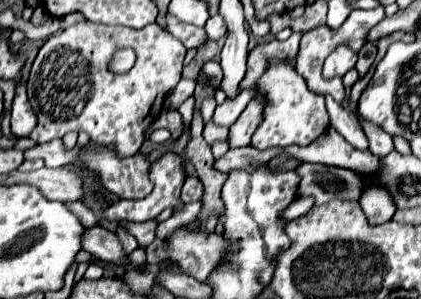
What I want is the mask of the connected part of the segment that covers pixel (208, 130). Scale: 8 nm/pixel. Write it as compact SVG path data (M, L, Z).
M208 122L208 124L204 126L204 138L206 138L208 144L214 144L214 142L228 142L228 130L216 126L214 122Z

